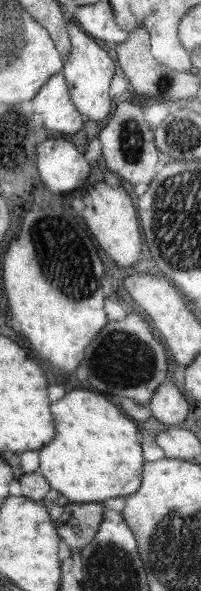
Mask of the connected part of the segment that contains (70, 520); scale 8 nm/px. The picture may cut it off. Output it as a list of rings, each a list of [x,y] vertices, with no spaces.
[[[69,502],[64,506],[56,525],[62,536],[66,552],[81,551],[94,540],[104,519],[104,507],[100,503],[82,504]]]

